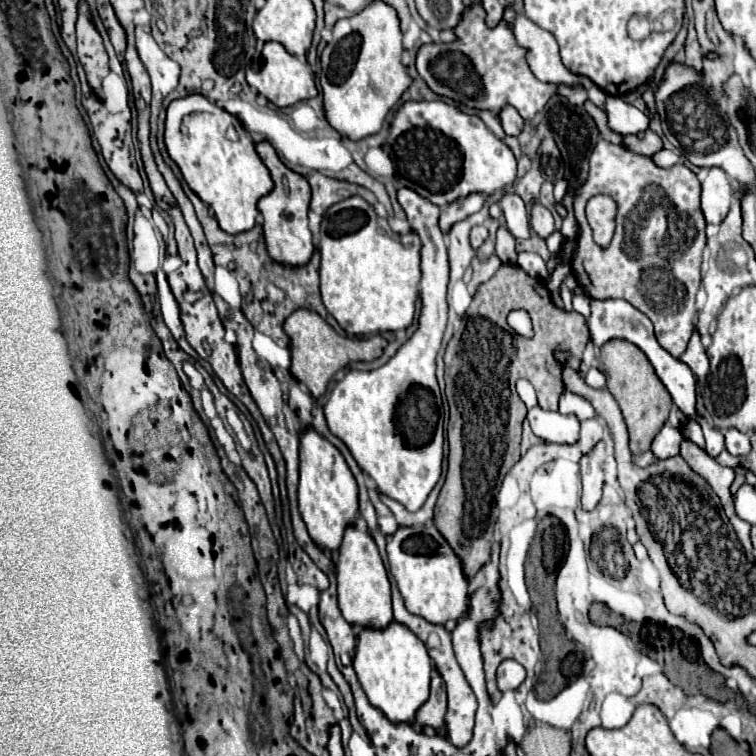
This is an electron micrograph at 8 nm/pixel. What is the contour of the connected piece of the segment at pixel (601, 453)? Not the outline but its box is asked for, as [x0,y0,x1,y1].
[581,443,605,511]

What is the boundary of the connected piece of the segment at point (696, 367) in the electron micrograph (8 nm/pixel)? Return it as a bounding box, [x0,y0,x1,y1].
[679,333,709,385]

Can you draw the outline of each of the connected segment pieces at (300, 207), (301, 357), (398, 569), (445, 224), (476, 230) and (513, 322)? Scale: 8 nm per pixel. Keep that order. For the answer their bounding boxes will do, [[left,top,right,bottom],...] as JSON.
[[257,141,315,267],[283,309,385,399],[387,525,469,625],[441,193,485,231],[469,225,487,249],[507,311,533,337]]

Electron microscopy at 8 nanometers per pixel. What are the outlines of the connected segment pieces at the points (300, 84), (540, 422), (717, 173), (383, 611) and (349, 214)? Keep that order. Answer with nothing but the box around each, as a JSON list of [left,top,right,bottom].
[[245,43,317,109],[527,407,579,445],[701,167,733,223],[335,525,393,629],[319,197,419,335]]

